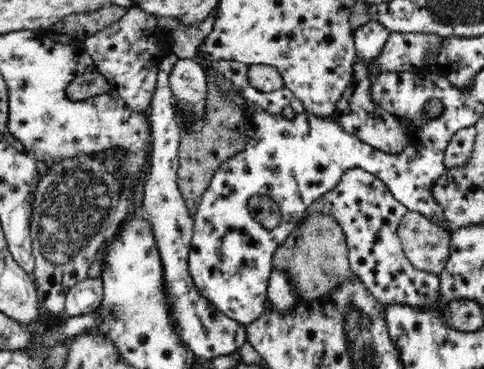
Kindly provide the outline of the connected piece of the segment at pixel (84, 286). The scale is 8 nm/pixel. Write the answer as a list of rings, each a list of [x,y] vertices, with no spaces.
[[[100,278],[77,281],[66,293],[64,311],[70,316],[80,316],[101,306],[103,286]]]

